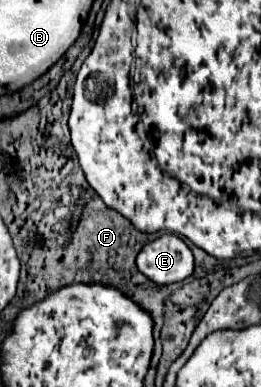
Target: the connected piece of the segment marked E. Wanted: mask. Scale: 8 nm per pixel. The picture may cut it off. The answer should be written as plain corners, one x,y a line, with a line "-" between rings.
163,234
143,246
137,268
155,284
181,282
193,274
193,254
179,236

